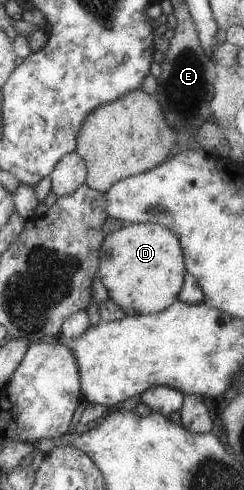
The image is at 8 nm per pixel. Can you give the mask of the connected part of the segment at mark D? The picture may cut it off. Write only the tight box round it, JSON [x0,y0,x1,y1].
[97,223,185,314]

